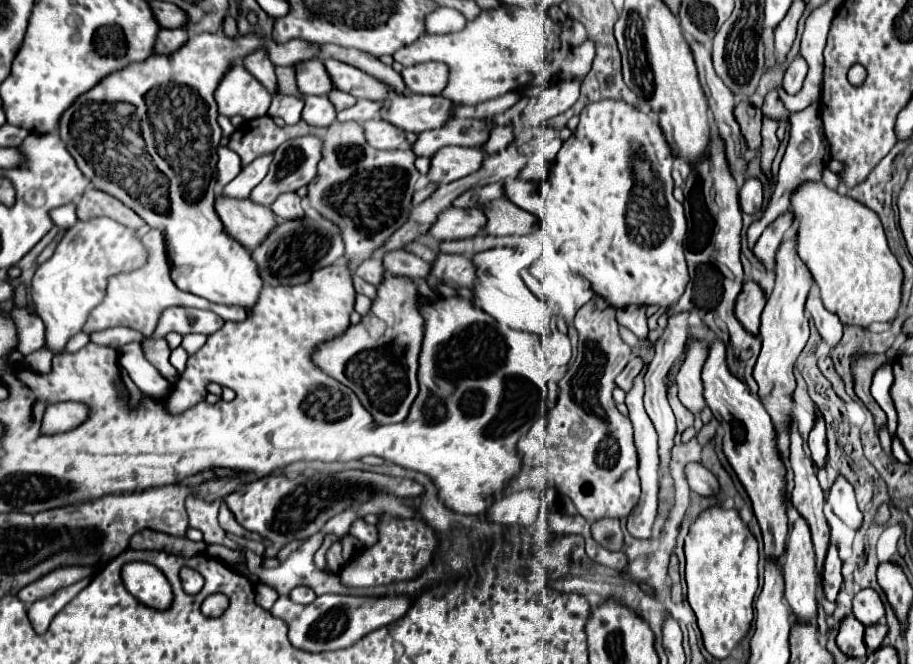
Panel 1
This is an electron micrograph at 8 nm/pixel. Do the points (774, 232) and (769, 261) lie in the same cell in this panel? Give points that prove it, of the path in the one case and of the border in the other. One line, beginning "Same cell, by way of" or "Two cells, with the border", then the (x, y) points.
Same cell, by way of (773, 247)

